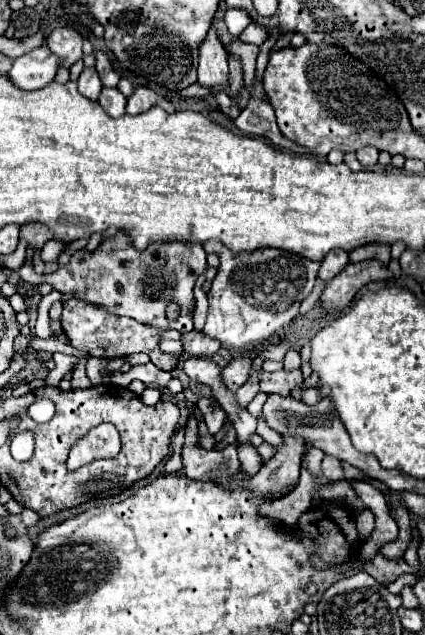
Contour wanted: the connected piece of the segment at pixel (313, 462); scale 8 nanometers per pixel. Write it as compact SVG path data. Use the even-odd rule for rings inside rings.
M313 447L313 449L303 457L303 467L307 467L313 475L317 475L317 477L325 479L325 477L323 477L323 473L321 473L321 457L325 457L325 453Z

